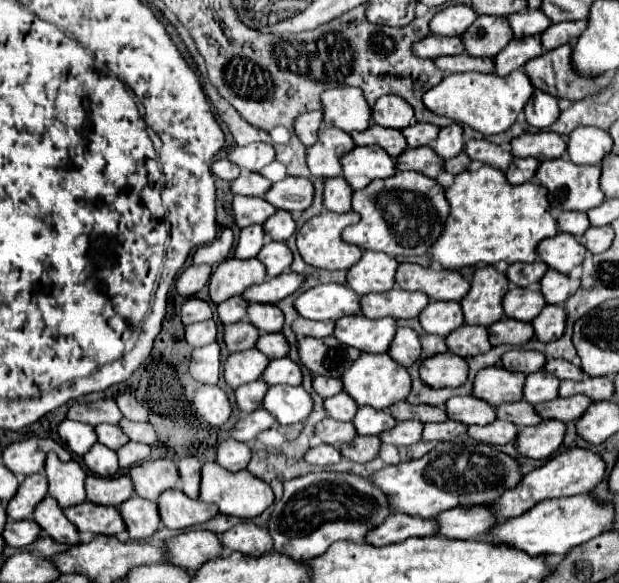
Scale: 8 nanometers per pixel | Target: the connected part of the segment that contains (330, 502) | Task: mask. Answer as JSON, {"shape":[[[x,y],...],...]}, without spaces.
{"shape":[[[321,471],[283,483],[283,497],[271,505],[267,531],[273,539],[275,553],[305,561],[323,555],[335,541],[363,543],[367,531],[381,525],[389,513],[391,507],[387,497],[373,487],[369,479],[349,473]]]}

